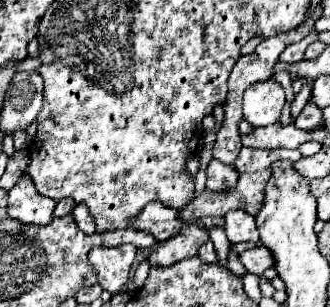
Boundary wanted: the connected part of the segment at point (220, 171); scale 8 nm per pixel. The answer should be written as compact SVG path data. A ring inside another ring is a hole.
M211 160L207 166L207 188L209 190L231 190L235 188L239 178L239 172L235 170L233 164L223 164L219 160Z

